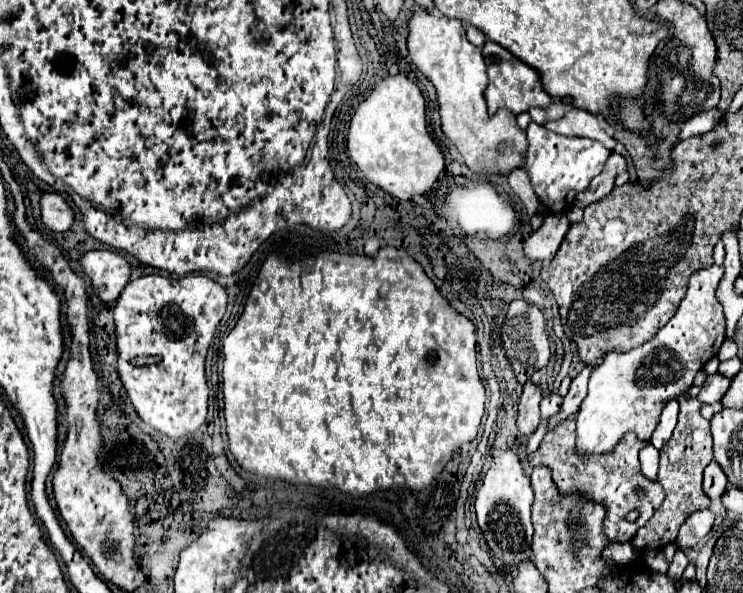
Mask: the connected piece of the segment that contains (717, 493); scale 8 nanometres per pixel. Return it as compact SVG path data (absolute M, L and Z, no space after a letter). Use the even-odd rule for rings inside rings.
M711 461L703 473L703 491L709 499L719 499L727 489L727 477L723 473L723 469Z

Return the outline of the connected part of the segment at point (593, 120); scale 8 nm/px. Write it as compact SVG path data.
M571 109L559 121L547 121L545 127L559 135L575 135L575 137L595 139L595 141L603 143L607 149L615 147L615 139L611 139L599 125L599 117L593 113L587 113L583 109Z

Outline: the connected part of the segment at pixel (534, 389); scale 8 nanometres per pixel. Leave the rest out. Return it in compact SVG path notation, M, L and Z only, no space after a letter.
M527 381L523 387L523 395L519 399L519 417L517 417L521 437L529 437L537 429L539 403L541 403L541 389L533 381Z

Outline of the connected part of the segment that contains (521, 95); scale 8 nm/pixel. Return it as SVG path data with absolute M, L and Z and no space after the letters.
M485 41L483 45L483 59L487 65L487 89L485 89L485 101L487 101L487 109L493 115L499 107L507 107L511 113L523 113L529 107L547 107L551 103L551 97L543 91L541 81L539 81L539 73L535 69L531 69L529 65L525 65L523 61L515 59L513 53L509 53L507 49L503 49L499 43L493 41Z

